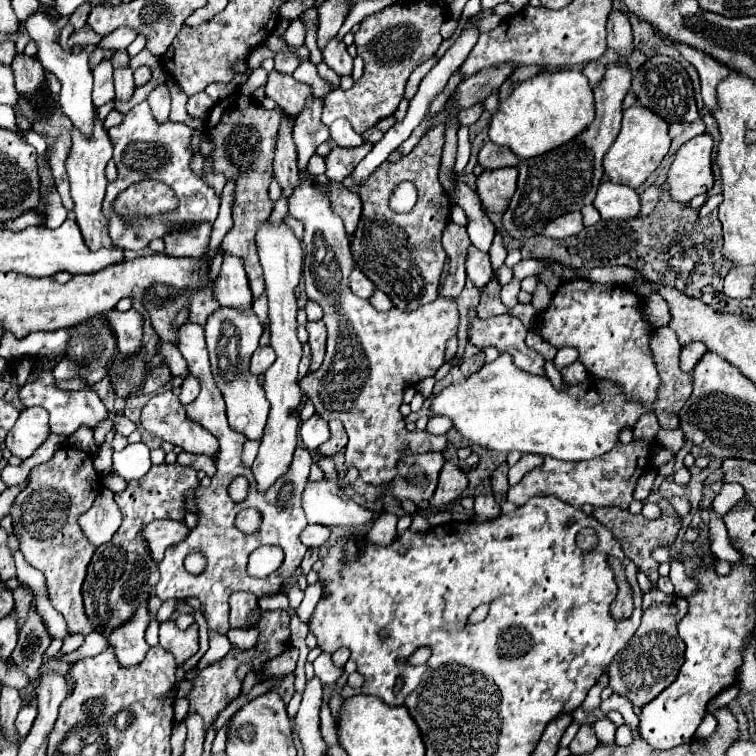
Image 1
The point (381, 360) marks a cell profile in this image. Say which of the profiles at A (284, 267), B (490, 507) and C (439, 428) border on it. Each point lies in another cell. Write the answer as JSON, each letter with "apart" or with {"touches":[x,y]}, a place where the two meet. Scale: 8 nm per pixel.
{"A":{"touches":[303,258]},"B":"apart","C":{"touches":[432,433]}}

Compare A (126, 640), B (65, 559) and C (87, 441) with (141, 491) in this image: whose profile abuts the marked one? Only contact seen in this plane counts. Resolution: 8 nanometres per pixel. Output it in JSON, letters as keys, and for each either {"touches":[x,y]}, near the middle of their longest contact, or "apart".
{"A":{"touches":[129,620]},"B":{"touches":[81,591]},"C":"apart"}

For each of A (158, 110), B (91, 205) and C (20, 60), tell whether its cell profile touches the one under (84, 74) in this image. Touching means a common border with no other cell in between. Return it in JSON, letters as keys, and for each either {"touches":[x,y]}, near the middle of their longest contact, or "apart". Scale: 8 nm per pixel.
{"A":"apart","B":{"touches":[81,132]},"C":{"touches":[40,63]}}

